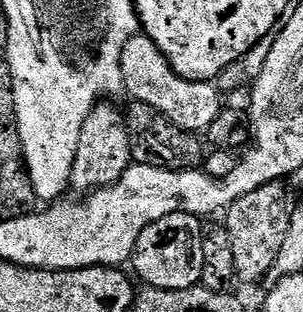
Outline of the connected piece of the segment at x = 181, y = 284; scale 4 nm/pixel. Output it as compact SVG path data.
M179 211L142 229L142 237L138 237L130 263L136 266L147 286L177 291L190 289L203 280L200 278L204 275L204 227L200 223L203 223L201 216Z

